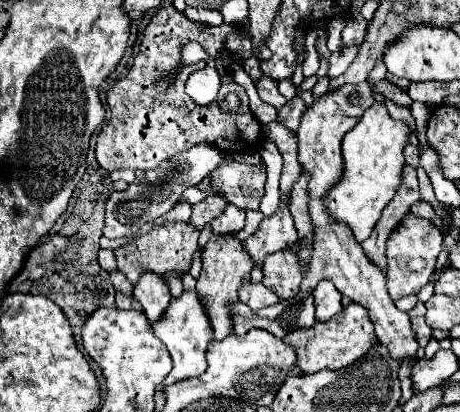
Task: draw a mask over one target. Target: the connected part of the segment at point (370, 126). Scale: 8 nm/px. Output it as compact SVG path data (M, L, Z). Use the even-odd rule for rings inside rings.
M374 103L364 111L358 125L350 129L342 139L342 159L344 173L342 179L328 189L324 195L326 213L338 221L346 223L352 231L352 237L362 243L378 223L382 209L396 193L396 185L400 185L400 173L404 167L404 145L408 143L410 127L402 121L394 121L386 105Z

